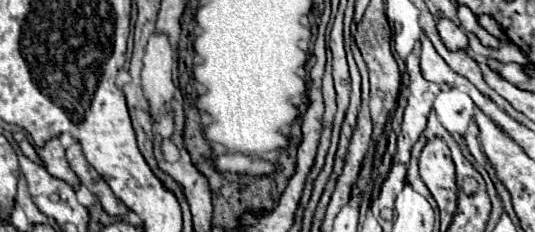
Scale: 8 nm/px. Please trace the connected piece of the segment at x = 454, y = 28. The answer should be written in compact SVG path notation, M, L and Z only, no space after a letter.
M436 17L436 29L438 29L438 33L440 33L440 39L442 39L442 43L450 49L450 51L464 51L466 47L468 47L468 37L466 37L466 33L458 27L458 25L454 25L450 19L446 19L446 17Z

